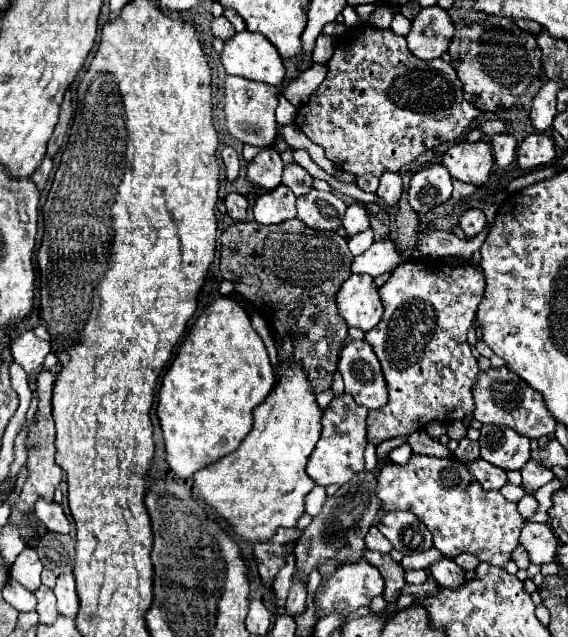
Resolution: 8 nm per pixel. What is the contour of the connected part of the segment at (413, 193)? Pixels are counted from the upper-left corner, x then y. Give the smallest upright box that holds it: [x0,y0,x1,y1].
[409,164,451,212]

